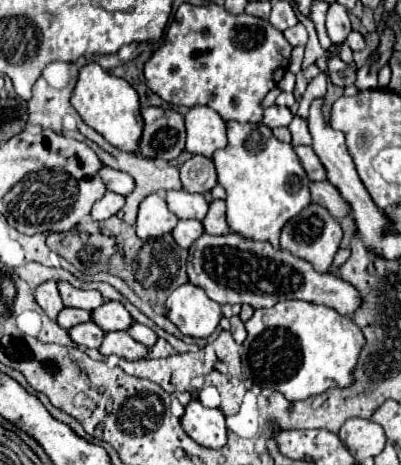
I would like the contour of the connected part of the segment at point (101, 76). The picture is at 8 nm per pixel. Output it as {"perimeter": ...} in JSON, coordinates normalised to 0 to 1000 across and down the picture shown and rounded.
{"perimeter":[[[242,133],[212,138],[192,159],[192,181],[177,202],[177,228],[192,237],[202,258],[242,280],[267,305],[312,327],[347,318],[347,292],[357,280],[357,254],[347,241],[347,206],[322,176],[262,155]]]}

